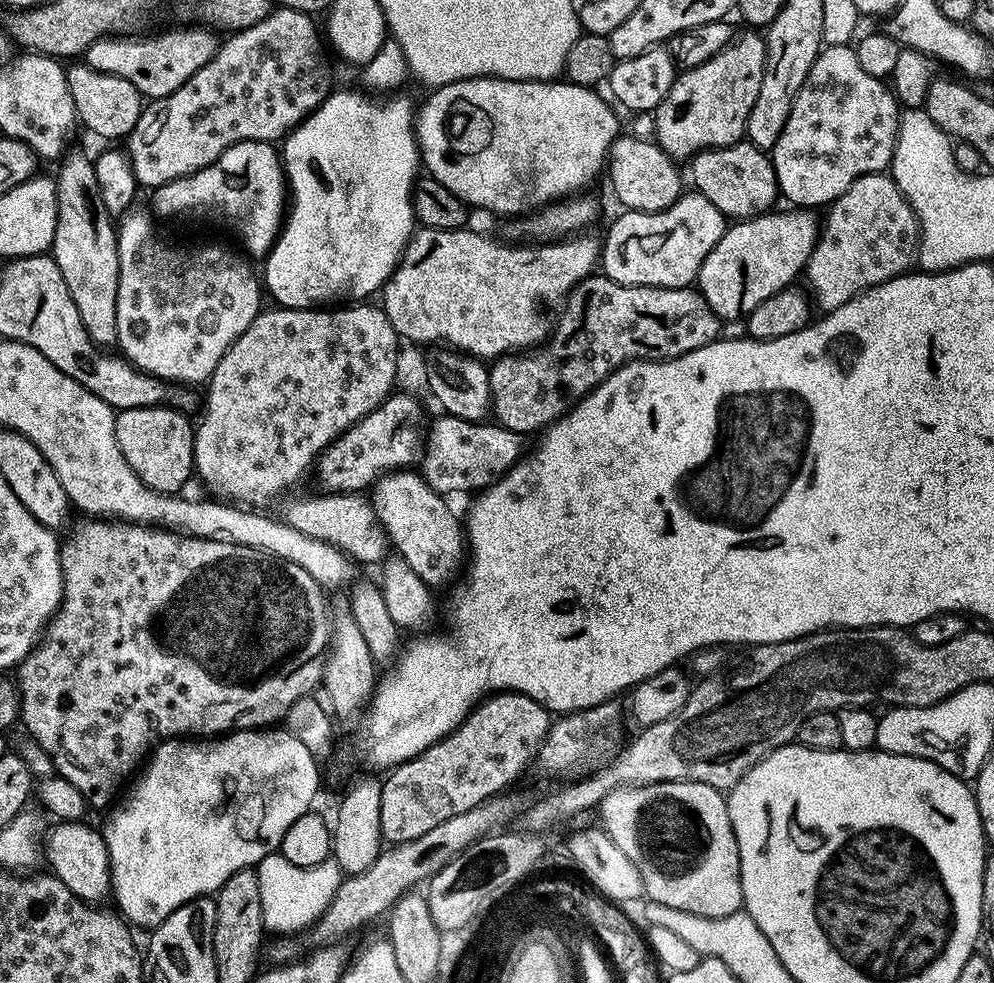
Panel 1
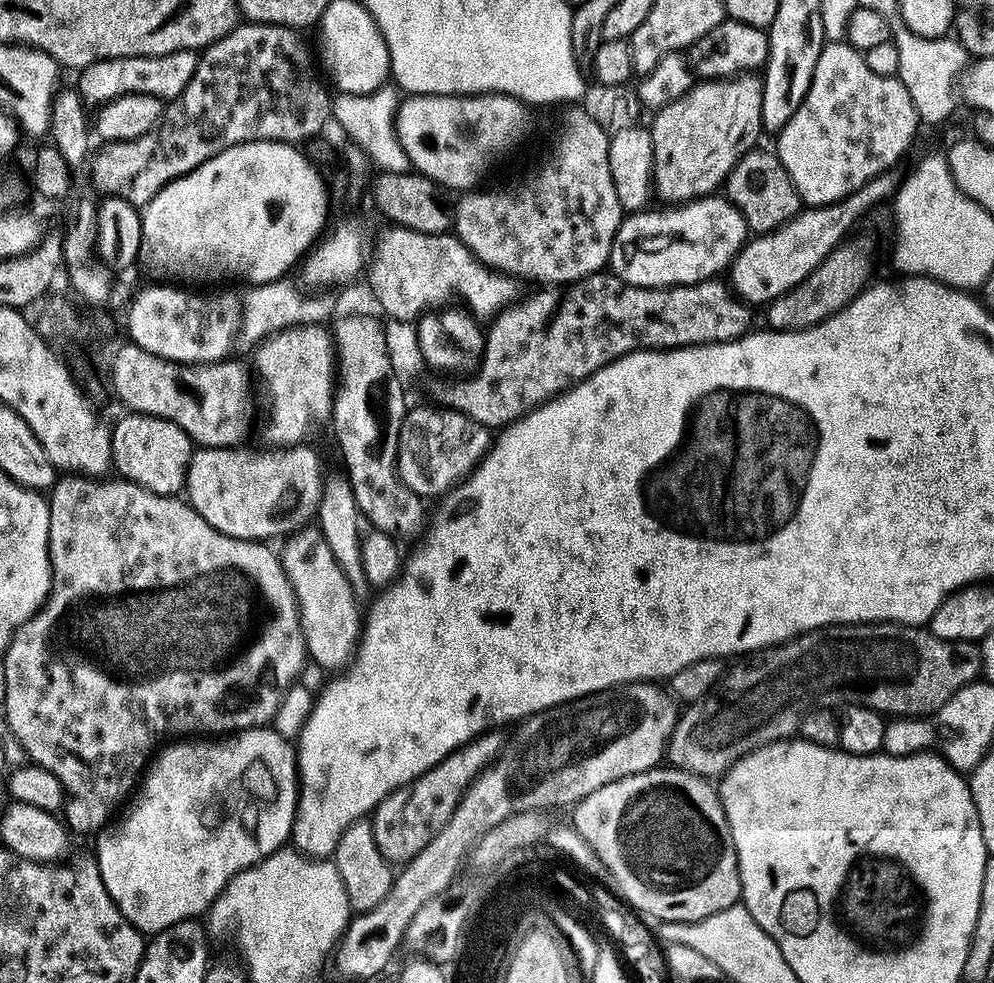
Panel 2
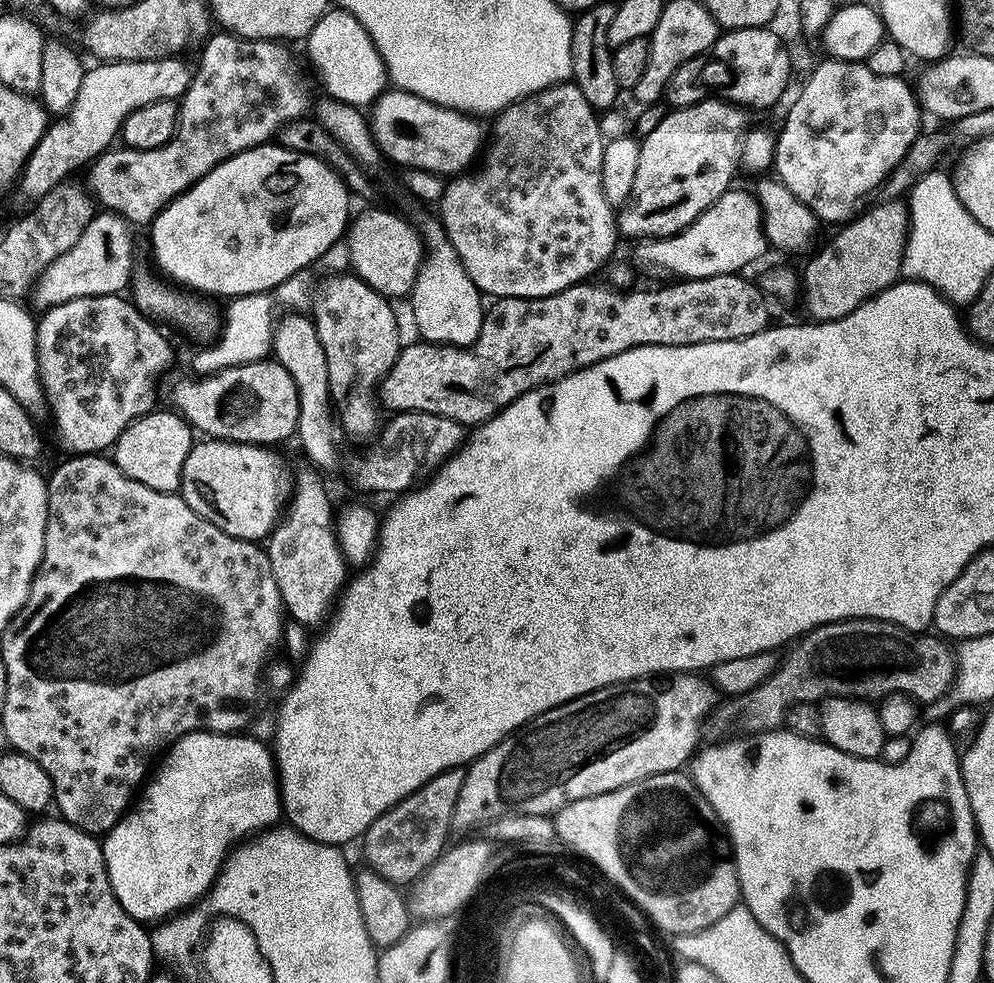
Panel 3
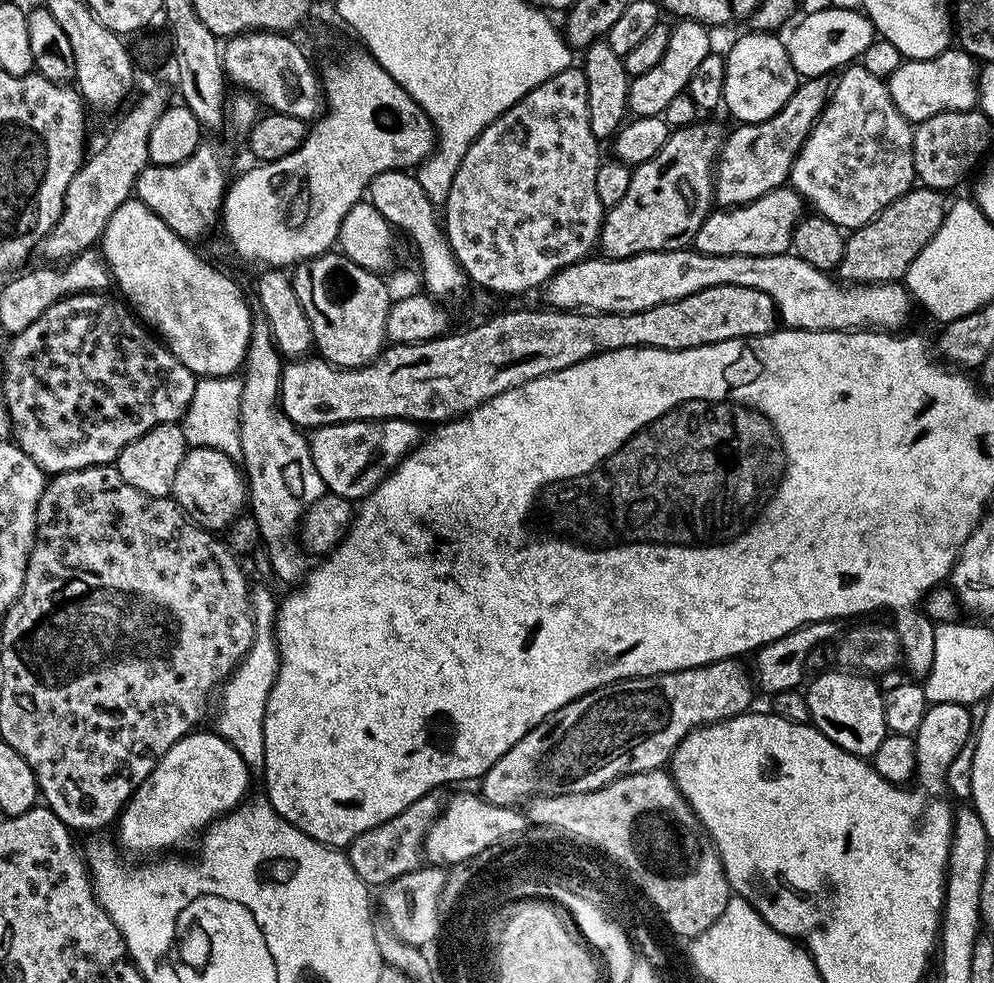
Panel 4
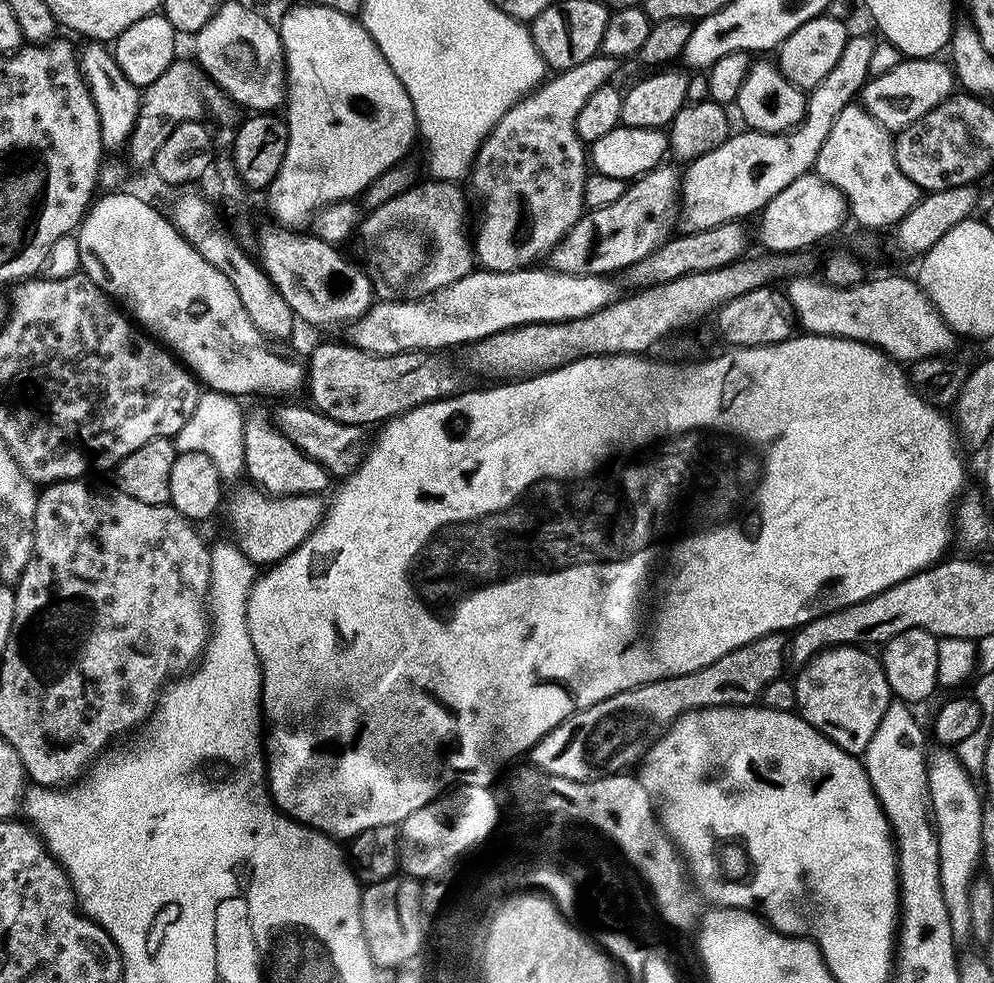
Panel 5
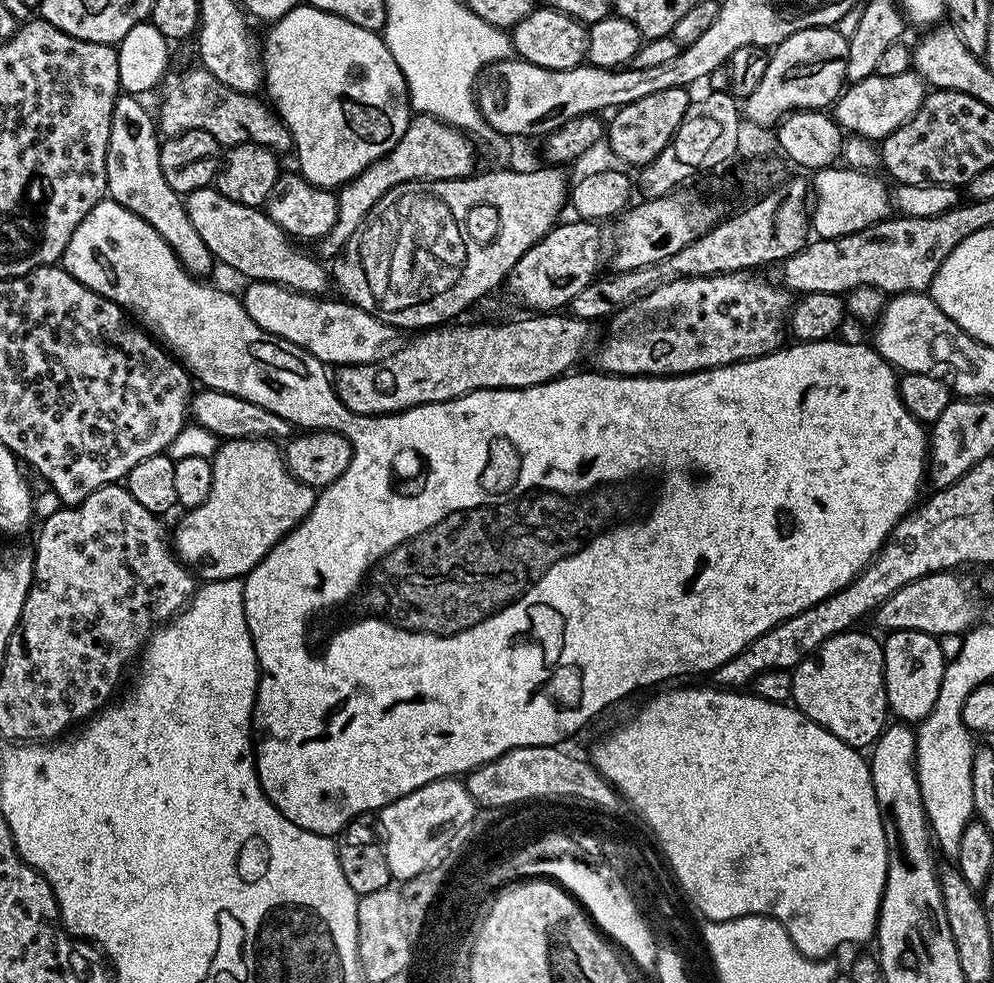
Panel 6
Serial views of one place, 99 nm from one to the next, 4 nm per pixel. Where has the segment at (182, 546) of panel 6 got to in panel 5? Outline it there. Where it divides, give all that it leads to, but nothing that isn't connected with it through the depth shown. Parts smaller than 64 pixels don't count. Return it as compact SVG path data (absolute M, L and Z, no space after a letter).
M248 482L233 487L226 500L226 512L228 508L228 524L236 535L233 536L235 543L240 545L246 558L250 558L253 564L257 566L276 564L306 541L324 520L327 512L324 498L319 493L273 496Z

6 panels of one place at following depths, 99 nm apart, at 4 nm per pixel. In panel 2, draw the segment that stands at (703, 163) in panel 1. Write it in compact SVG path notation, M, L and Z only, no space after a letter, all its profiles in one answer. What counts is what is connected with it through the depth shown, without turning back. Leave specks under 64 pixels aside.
M753 150L732 167L726 181L726 195L732 205L744 216L753 233L763 234L775 231L787 223L802 208L800 194L791 181L791 176L783 168L777 153Z

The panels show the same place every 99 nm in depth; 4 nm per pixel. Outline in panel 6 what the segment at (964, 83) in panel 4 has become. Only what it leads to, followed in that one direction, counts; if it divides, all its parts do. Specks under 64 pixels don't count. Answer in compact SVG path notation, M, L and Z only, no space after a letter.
M915 70L894 74L894 78L874 75L845 87L834 105L834 119L845 133L855 134L869 142L879 142L898 130L898 126L905 124L920 109L925 95L926 85Z

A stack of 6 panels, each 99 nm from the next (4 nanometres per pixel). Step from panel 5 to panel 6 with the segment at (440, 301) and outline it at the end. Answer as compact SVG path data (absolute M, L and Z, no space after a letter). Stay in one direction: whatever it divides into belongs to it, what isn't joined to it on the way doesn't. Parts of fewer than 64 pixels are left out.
M251 281L246 286L242 303L251 320L272 336L294 342L314 354L325 365L370 364L393 355L401 343L401 333L392 325L374 318L348 301L320 301L315 295L264 281Z

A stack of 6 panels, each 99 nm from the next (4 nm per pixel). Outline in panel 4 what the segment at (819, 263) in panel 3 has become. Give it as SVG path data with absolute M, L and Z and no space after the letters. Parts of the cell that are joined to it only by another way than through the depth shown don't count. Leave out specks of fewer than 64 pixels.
M914 186L892 201L870 223L853 231L845 241L842 262L837 277L845 283L897 283L909 269L910 262L937 233L944 221L948 201L939 189Z

